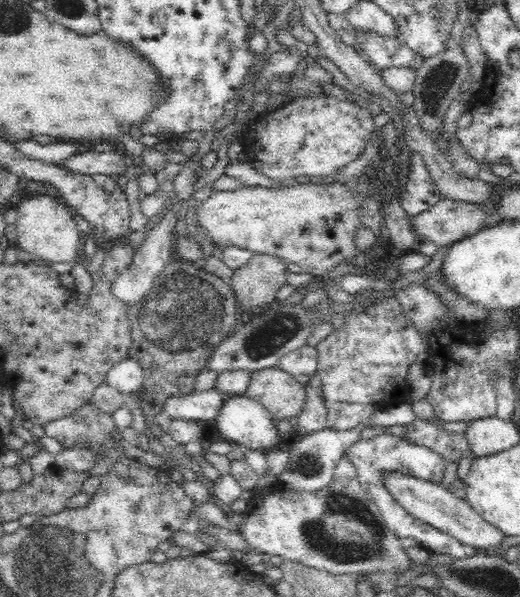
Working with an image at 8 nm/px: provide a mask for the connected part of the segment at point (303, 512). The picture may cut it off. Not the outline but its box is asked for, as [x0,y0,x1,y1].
[239,454,416,577]

